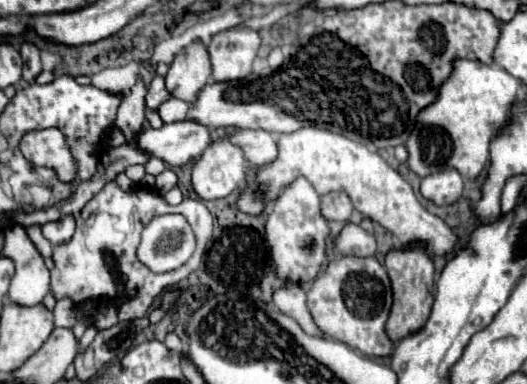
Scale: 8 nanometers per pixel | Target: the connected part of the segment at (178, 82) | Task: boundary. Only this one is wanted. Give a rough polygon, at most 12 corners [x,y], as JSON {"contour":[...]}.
{"contour":[[192,42],[166,74],[172,98],[194,102],[210,80],[208,50]]}

